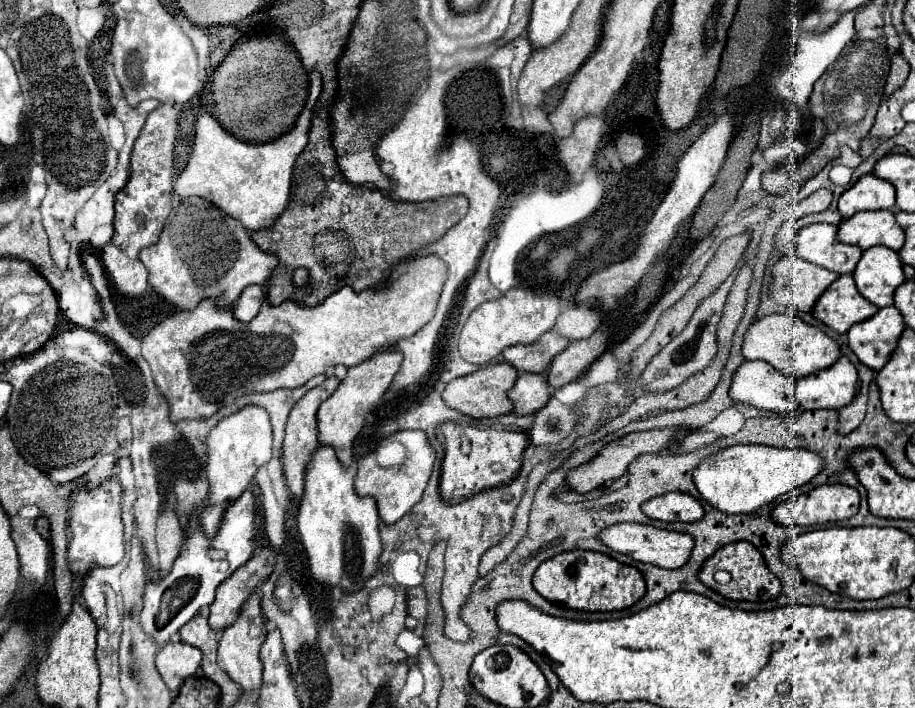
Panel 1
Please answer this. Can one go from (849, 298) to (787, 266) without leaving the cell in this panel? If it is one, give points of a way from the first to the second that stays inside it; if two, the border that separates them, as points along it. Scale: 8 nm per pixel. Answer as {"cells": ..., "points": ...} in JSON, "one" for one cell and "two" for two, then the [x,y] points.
{"cells":"two","points":[[812,311],[814,305],[820,300],[822,293],[830,285],[835,284],[840,274]]}

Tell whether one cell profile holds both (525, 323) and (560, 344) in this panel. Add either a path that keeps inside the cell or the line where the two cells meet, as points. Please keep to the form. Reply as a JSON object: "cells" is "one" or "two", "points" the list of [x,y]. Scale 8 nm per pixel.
{"cells":"two","points":[[500,359],[504,349],[512,345],[535,343],[544,333],[554,328]]}

